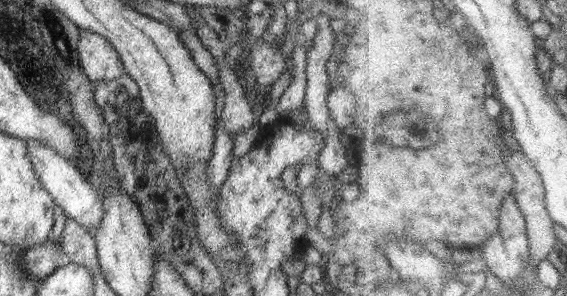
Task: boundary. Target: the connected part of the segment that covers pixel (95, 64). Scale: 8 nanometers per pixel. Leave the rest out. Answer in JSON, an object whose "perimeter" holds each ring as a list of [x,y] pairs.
{"perimeter":[[[81,29],[78,37],[78,58],[85,75],[94,82],[113,85],[117,78],[126,73],[119,52],[105,39]]]}

